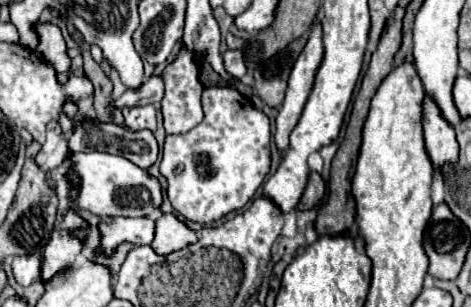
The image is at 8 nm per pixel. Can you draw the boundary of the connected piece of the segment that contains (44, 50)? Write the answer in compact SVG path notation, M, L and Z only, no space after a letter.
M41 24L41 44L37 48L37 54L57 70L61 82L69 78L69 66L71 66L71 60L65 54L65 50L67 46L63 42L61 30L53 24Z

